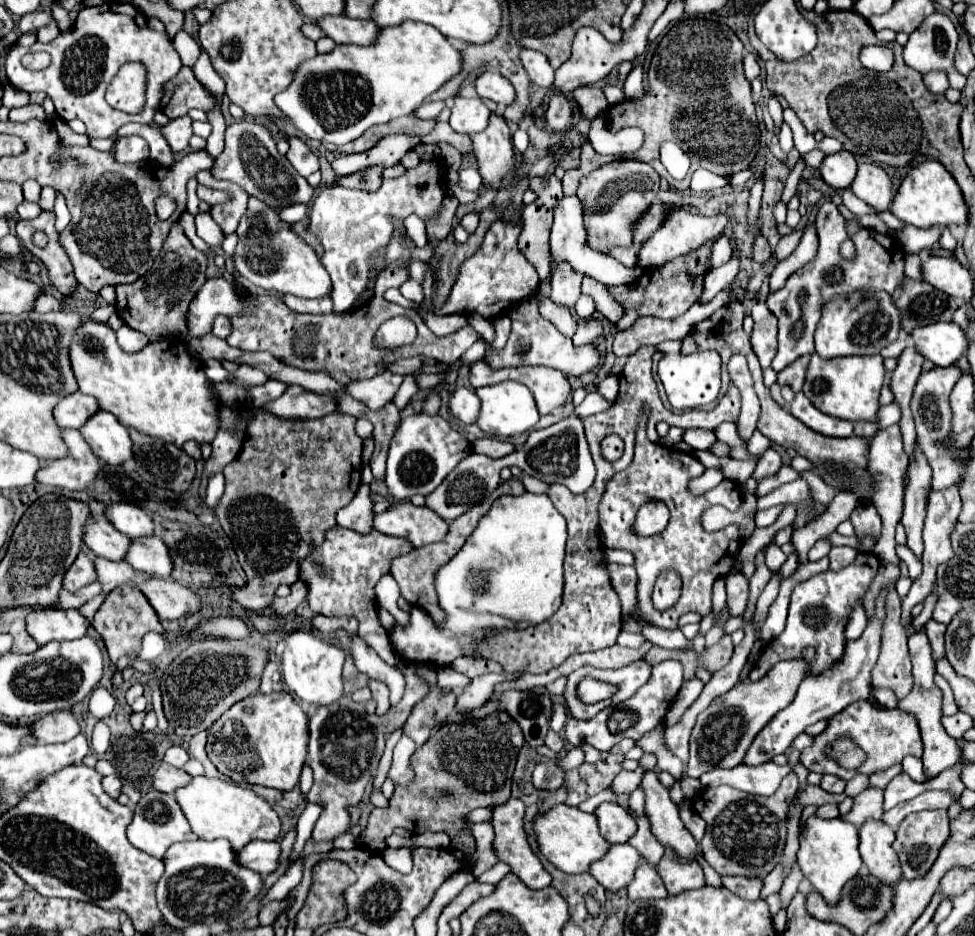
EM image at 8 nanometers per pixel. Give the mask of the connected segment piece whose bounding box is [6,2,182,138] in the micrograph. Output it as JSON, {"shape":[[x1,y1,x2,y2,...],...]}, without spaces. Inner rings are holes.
{"shape":[[108,2,98,8,82,8,74,26,60,32,52,42,36,42,30,48,12,46,6,56,6,76,16,90,44,92,52,98,56,114,64,120,78,118,86,124,90,138,112,138,116,130,128,122,150,124,164,94,164,84,182,68,180,56,174,50,172,38,166,32,154,32,146,24,146,16,132,4],[28,52,48,52,52,62,44,70,28,70,22,66,22,56],[124,62,142,62,147,70,146,106,140,116,128,116,114,110,106,100,106,88]]}

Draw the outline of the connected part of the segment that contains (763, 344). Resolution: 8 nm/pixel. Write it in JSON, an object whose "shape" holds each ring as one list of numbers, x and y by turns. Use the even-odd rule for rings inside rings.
{"shape":[[764,302,752,306,752,318,754,330,750,336,750,344,754,354,758,356,762,370,766,370,776,354,776,318]]}

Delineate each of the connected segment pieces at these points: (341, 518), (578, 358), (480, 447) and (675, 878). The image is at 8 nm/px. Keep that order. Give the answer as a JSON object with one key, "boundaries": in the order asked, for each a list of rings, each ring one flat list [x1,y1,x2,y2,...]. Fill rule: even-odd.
{"boundaries":[[[362,484,362,494,356,494,354,500,344,506,342,510,338,510,336,514,336,522,338,526,368,534,368,530,372,530,372,502,368,498,370,486]],[[534,296,526,298,524,302,518,302,516,308,512,308,512,332,508,338,508,344,502,350,494,350,488,344,486,360,490,366,504,368,504,366,550,366,560,370,566,376,580,376,590,372,600,364,600,354,594,346,580,346,578,352,572,346,572,340,562,336,554,324,544,320,538,312,538,300]],[[496,438,474,440,472,442,472,448,474,448,474,452,480,452,480,454,490,456,490,458,504,458,504,456,508,456,508,454,514,452,514,446,510,442,496,440]],[[664,854,664,858,658,864,658,872,660,872,670,896,706,886,704,874,702,874,702,868,698,862,680,866,680,862,676,862,676,858,672,858,672,854]]]}

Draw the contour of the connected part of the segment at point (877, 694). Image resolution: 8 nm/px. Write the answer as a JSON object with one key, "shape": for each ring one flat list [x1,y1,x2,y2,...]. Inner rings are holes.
{"shape":[[874,690,874,698,876,698,878,704,884,706,884,708,896,708,896,704,898,704,896,696,894,696,890,690]]}

